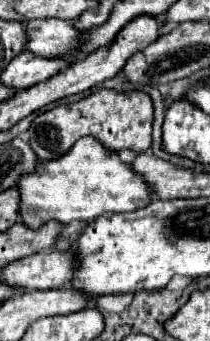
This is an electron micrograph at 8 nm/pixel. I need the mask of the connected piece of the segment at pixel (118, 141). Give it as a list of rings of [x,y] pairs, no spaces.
[[[103,88],[79,102],[55,106],[53,110],[37,114],[29,128],[29,134],[31,134],[29,144],[31,148],[35,148],[35,154],[39,156],[41,162],[55,160],[67,154],[73,148],[73,144],[83,136],[95,136],[97,140],[101,140],[103,146],[115,152],[123,148],[145,152],[147,148],[151,148],[153,120],[155,120],[153,102],[147,92],[141,92],[141,90],[117,92],[117,90]]]

